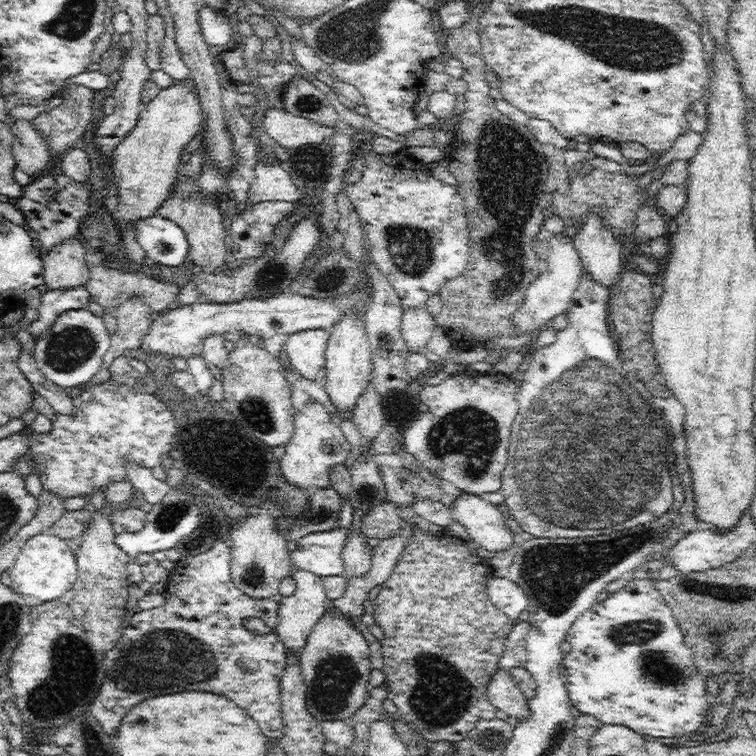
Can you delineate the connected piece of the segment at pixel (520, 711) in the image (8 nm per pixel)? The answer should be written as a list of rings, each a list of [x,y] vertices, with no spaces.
[[[496,670],[487,688],[488,701],[497,709],[499,715],[526,719],[529,705],[525,695],[508,670]]]

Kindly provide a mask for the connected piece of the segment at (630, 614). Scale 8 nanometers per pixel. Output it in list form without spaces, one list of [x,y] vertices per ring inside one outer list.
[[[629,576],[629,581],[624,588],[610,593],[610,596],[608,595],[597,607],[585,610],[578,618],[575,618],[569,628],[566,641],[571,644],[572,649],[563,656],[562,671],[565,675],[564,681],[569,693],[569,700],[578,712],[592,714],[594,718],[600,720],[601,724],[626,726],[642,735],[671,740],[695,732],[706,722],[706,717],[711,710],[709,703],[712,700],[706,687],[707,678],[702,676],[695,667],[693,654],[684,642],[682,629],[679,627],[678,621],[671,616],[670,607],[652,583],[652,579],[632,579]]]

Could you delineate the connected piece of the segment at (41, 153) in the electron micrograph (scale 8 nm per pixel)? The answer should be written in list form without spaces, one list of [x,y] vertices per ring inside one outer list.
[[[18,120],[13,123],[10,129],[14,130],[16,138],[12,148],[18,168],[32,178],[43,176],[42,172],[51,158],[43,133],[31,125],[31,120]]]

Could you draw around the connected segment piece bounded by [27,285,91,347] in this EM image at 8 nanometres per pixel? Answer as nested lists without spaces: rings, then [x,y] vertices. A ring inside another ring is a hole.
[[[74,286],[74,288],[58,288],[58,290],[44,290],[42,294],[42,304],[40,304],[37,318],[33,320],[28,332],[33,341],[28,347],[33,347],[35,340],[45,332],[48,332],[59,316],[69,310],[87,308],[91,302],[91,297],[86,286]]]

